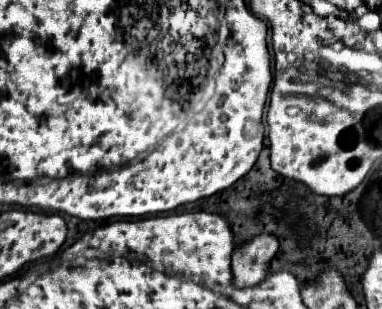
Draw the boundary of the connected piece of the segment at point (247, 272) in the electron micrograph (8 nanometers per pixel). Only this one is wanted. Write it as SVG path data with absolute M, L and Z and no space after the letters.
M258 235L248 245L238 247L232 255L232 283L238 289L254 287L266 277L268 261L278 251L278 239Z

